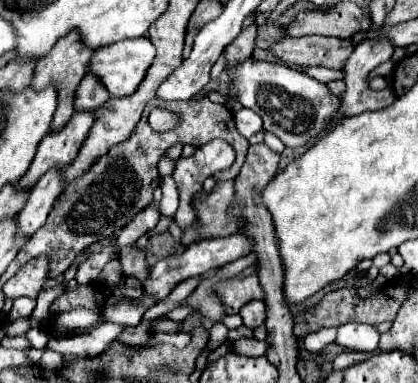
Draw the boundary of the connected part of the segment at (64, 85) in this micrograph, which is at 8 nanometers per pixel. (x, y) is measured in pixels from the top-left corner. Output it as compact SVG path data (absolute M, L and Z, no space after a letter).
M69 31L65 37L61 37L55 47L43 57L37 61L37 67L35 67L35 79L31 83L33 89L43 89L47 87L49 83L55 83L59 87L59 105L57 105L57 111L53 115L53 123L51 123L51 129L61 129L67 119L75 113L75 93L77 93L77 85L81 83L81 79L85 77L87 73L87 67L91 65L91 59L95 55L95 49L87 47L83 41L81 41L81 35L77 31Z

